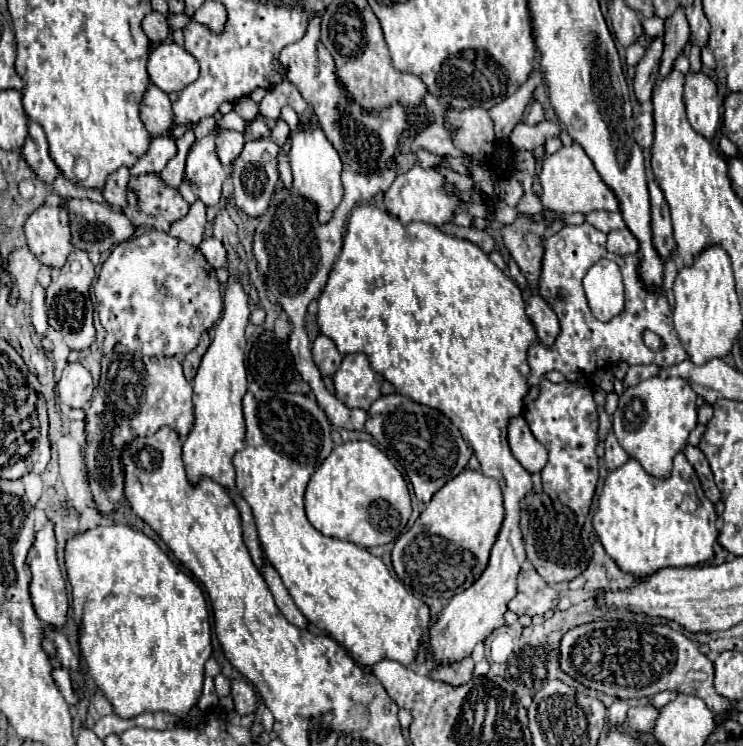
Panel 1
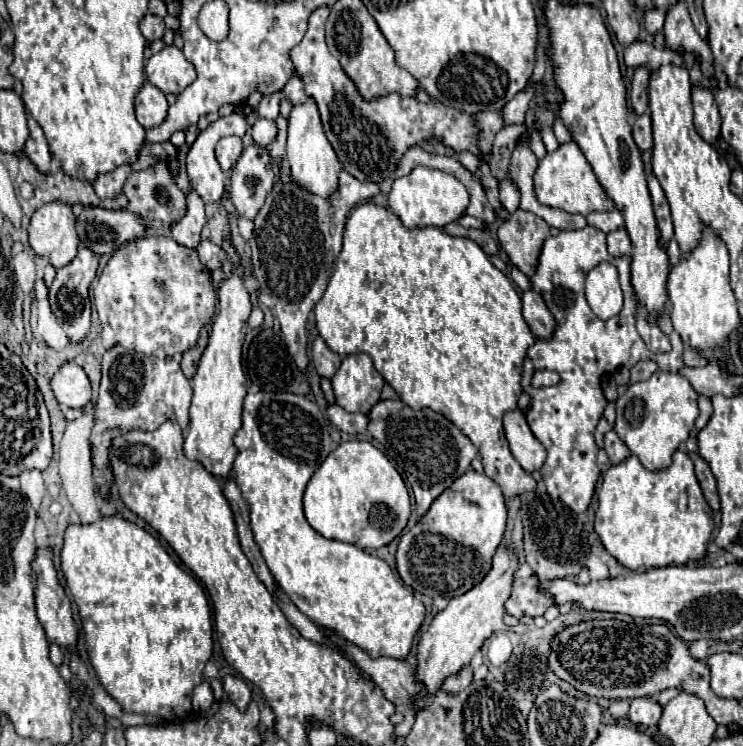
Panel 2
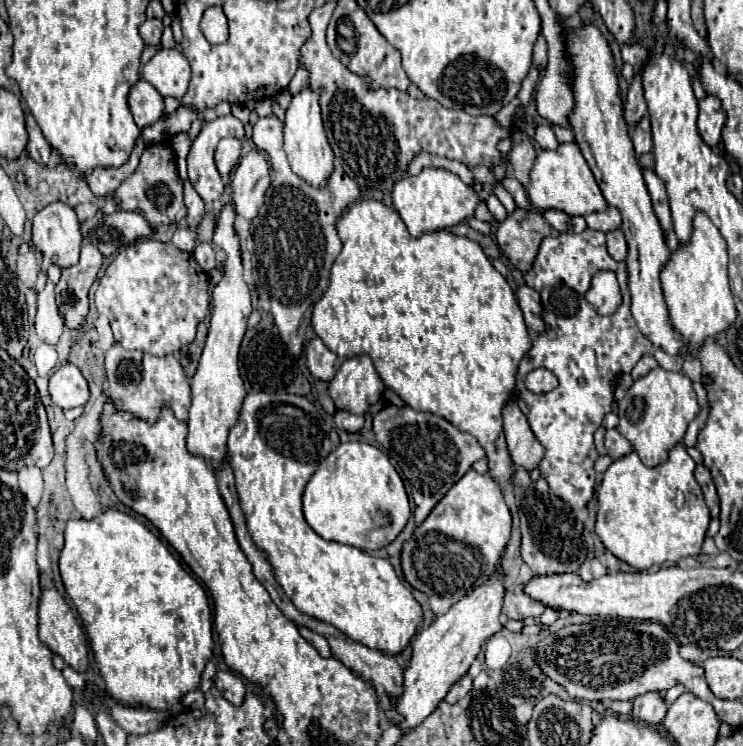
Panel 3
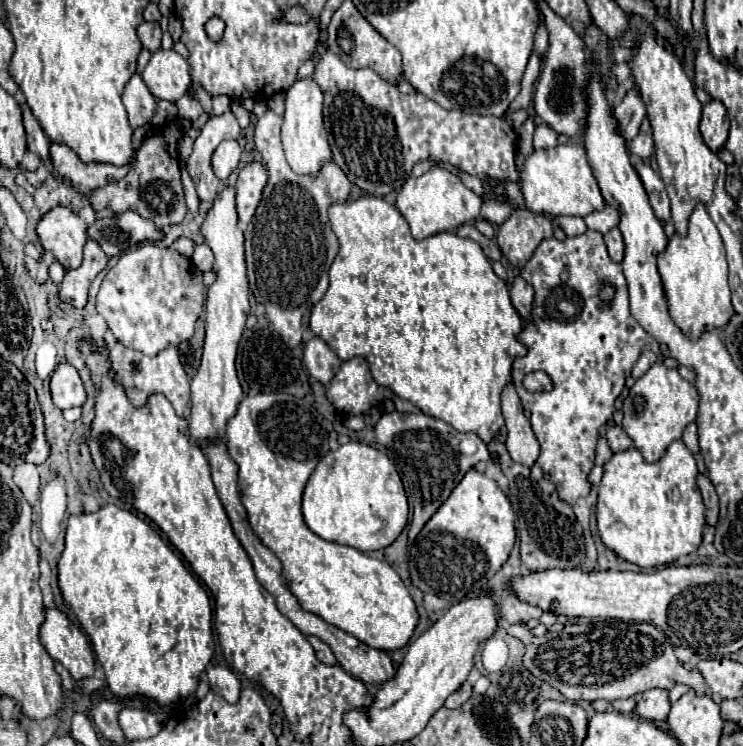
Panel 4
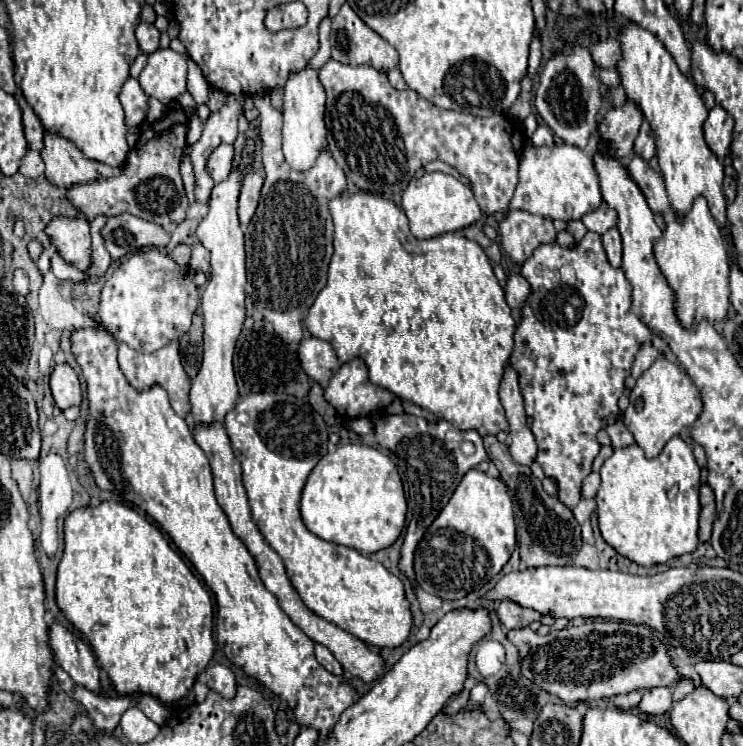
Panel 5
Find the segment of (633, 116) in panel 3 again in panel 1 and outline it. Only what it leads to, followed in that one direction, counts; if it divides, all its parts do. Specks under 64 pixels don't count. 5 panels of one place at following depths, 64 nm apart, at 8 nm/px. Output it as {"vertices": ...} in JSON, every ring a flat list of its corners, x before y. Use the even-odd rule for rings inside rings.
{"vertices":[[662,36,652,38,652,42,646,48,644,58,636,66,634,92,636,92,636,98,638,98,640,104,644,104,644,100,650,100,650,96,652,96,652,88,654,88,654,82,656,82,656,74,658,74,662,50,664,50]]}

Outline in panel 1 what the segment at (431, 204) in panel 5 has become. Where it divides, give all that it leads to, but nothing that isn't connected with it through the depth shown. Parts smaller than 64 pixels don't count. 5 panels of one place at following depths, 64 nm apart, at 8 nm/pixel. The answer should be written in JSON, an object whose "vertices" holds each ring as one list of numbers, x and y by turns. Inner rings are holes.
{"vertices":[[414,164,406,174,400,174,392,186,384,192,384,204,386,210,400,218,402,224,408,224,412,220,420,220,426,224,434,224,434,226,442,226,444,222,450,222,456,208,460,206,460,200,456,196,454,188,444,188,444,178,440,176,440,172,436,172,436,168,420,168,418,164]]}

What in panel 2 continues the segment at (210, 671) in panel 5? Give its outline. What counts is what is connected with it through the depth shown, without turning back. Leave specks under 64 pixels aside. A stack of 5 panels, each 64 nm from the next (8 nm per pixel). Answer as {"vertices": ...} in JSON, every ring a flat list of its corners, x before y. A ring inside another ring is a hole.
{"vertices":[[224,676,222,682,224,682,224,692,228,694,230,702,232,702,240,712,244,712,244,710,248,708,250,700,252,700,250,686,248,686,242,678,238,678,238,676]]}

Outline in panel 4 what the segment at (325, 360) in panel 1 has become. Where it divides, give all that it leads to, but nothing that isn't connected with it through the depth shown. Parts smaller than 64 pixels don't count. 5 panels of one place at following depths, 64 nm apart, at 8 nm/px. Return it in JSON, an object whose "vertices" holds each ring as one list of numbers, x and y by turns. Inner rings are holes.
{"vertices":[[314,336,310,342,304,344,304,366,312,378,328,386,332,376,340,370,342,360,328,348,324,340]]}

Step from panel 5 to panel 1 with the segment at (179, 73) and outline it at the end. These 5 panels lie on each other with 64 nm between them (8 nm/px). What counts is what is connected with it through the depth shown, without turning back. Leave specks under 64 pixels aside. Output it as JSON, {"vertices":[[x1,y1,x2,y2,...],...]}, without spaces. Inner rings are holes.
{"vertices":[[162,42,150,52,148,74,164,92,180,92,198,78,198,60,176,42]]}

